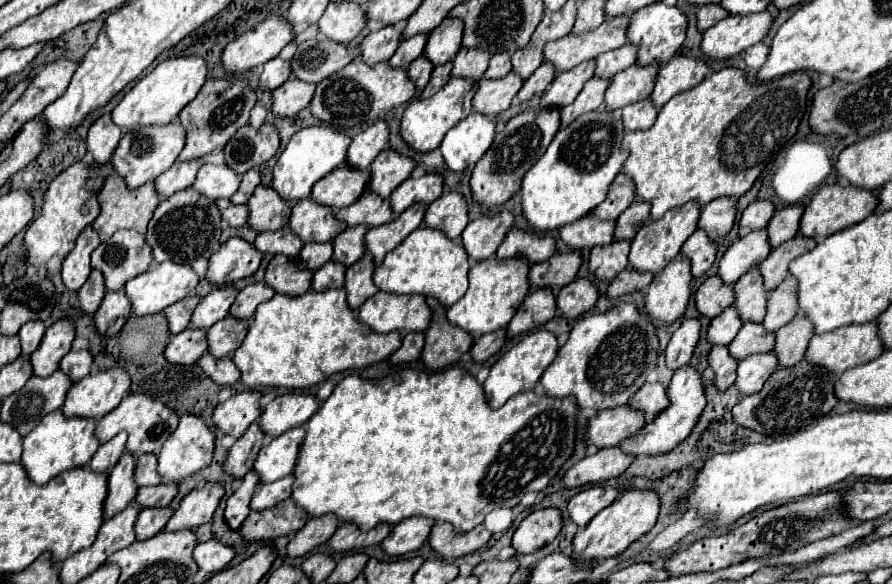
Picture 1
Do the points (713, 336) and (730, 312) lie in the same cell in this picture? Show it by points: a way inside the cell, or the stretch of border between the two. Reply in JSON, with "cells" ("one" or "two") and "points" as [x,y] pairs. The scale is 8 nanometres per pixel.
{"cells":"one","points":[[723,324]]}

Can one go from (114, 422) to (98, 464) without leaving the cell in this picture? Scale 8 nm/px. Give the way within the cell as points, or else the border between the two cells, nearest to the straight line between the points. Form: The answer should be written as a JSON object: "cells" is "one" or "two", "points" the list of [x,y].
{"cells":"two","points":[[101,443],[109,442],[114,436],[116,436],[116,434],[126,432],[127,442],[125,445],[125,451]]}

